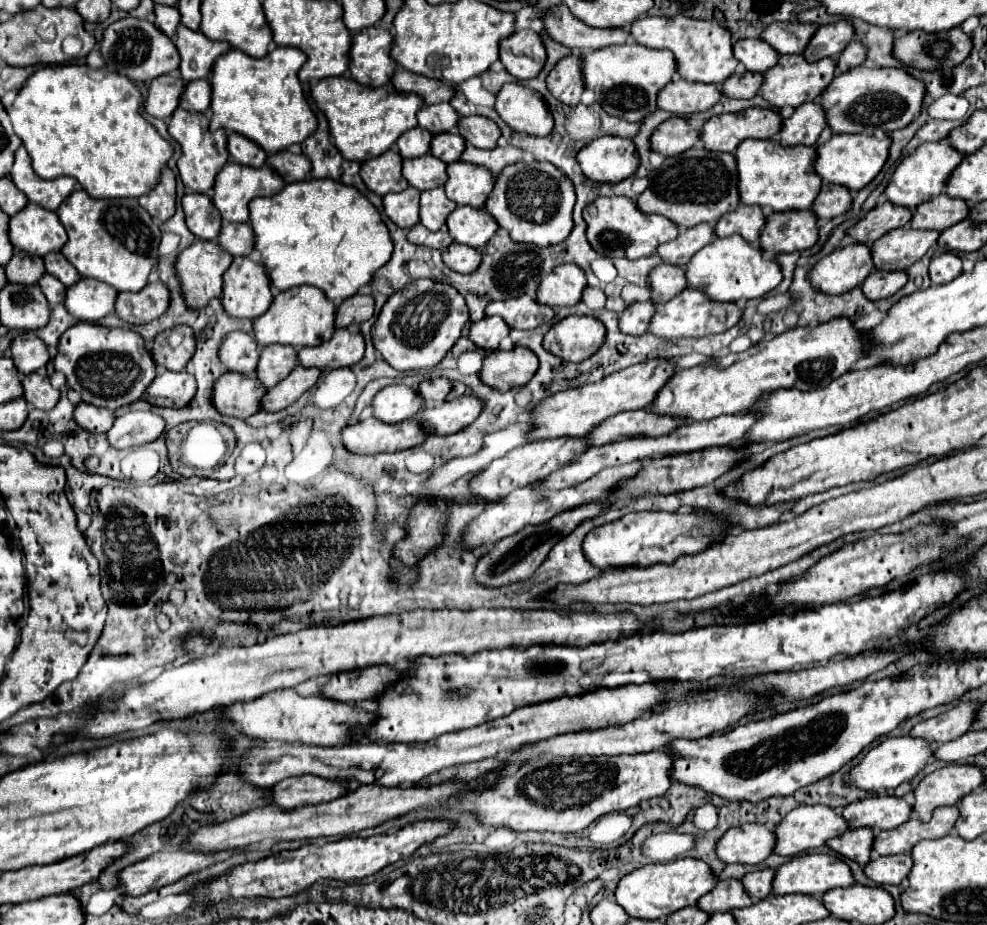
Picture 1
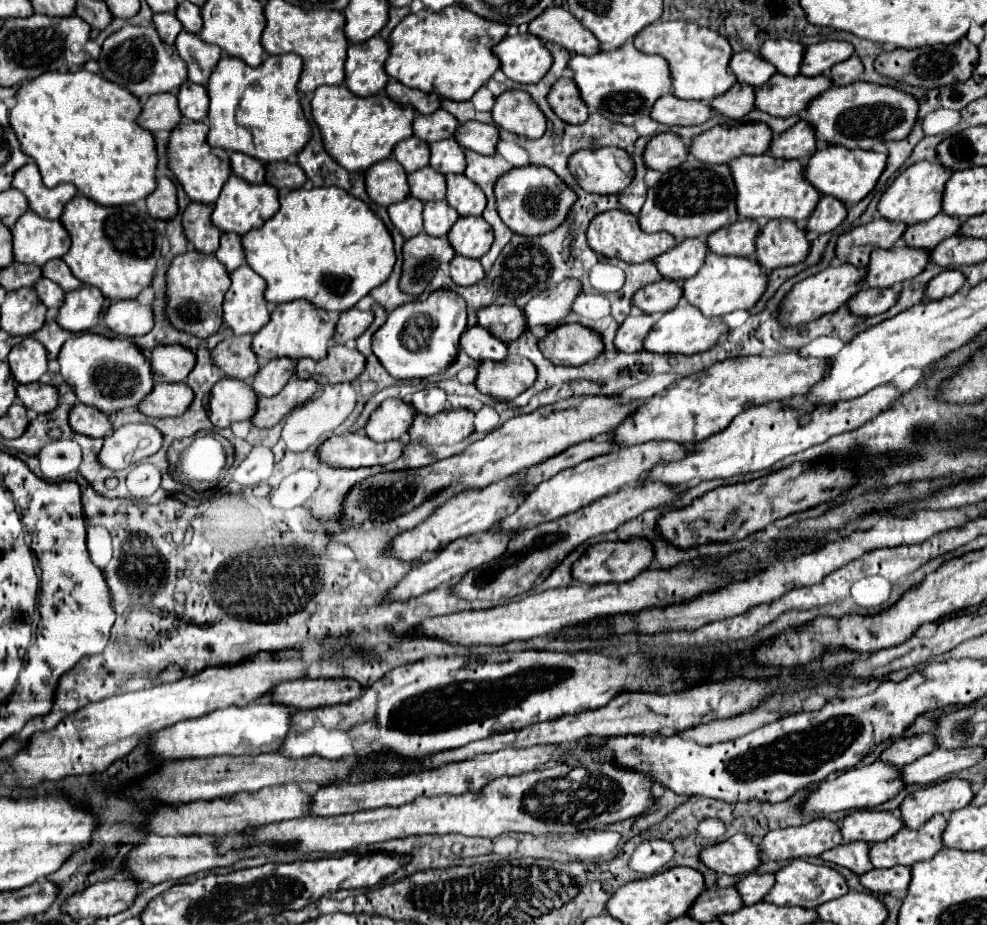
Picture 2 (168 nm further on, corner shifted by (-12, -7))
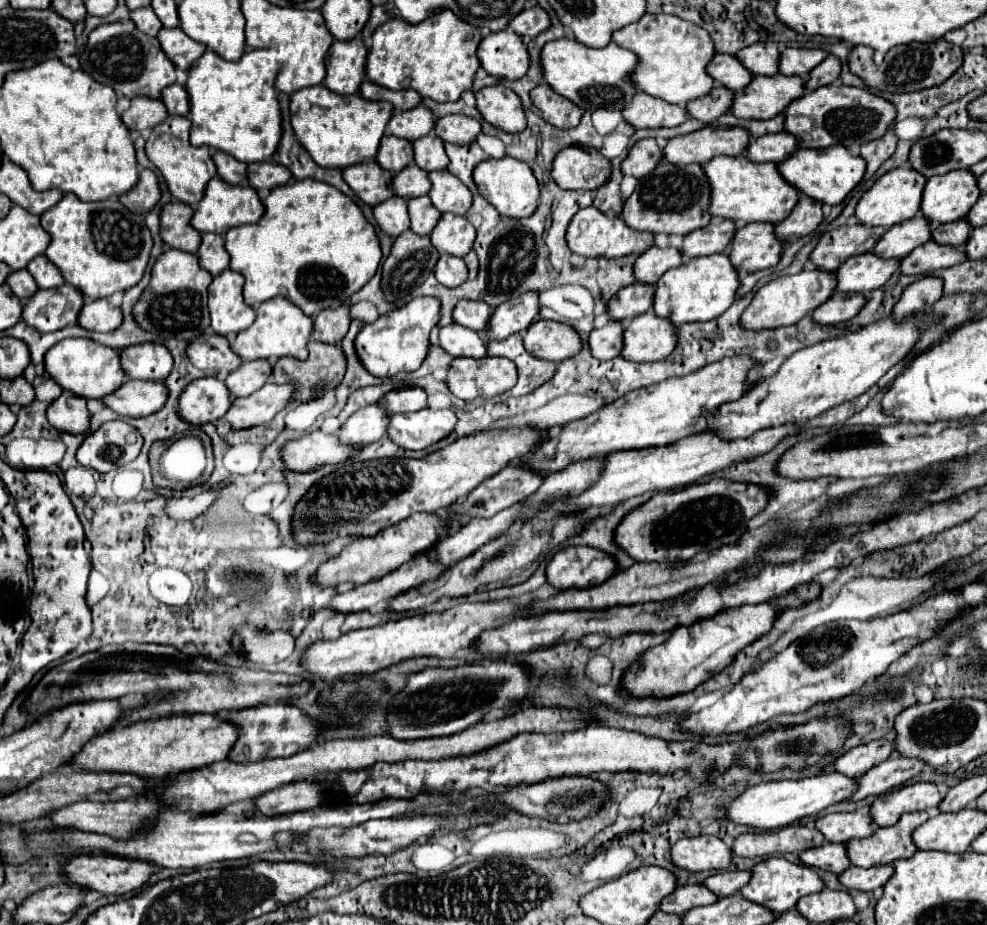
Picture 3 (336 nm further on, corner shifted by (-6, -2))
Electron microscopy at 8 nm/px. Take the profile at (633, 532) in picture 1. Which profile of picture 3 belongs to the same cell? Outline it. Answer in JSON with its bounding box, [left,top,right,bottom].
[546,545,616,589]

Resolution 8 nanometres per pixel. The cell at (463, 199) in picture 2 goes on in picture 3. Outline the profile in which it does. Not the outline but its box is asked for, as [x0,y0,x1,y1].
[428,171,472,215]

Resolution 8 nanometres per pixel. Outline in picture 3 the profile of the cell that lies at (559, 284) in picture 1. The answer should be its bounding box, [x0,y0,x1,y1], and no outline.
[488,293,538,341]

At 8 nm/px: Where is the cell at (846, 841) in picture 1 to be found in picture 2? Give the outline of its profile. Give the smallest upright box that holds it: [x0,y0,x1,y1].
[822,842,872,876]

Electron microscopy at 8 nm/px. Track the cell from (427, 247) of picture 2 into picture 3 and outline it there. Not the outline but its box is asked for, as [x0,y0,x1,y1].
[382,229,438,303]

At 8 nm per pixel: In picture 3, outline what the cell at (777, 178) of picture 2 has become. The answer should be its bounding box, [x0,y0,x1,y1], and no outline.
[704,155,798,223]

